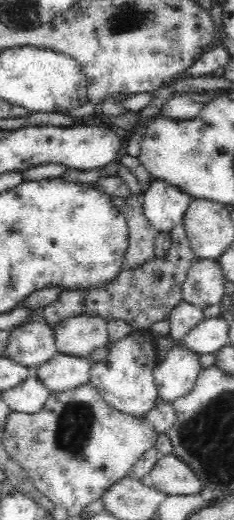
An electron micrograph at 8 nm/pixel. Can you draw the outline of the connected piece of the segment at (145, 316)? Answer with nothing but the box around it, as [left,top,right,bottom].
[40,223,197,333]

